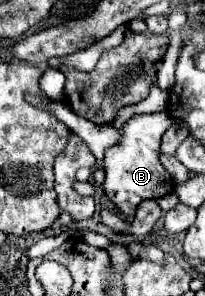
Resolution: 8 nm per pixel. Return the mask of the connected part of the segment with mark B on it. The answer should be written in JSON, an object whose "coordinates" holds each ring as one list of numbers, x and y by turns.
{"coordinates":[[168,111,135,115,121,128,123,140,105,152,103,190,105,190,107,198,115,204,119,214,135,216,139,202,149,200,149,198,157,200,157,198,163,198,173,192,173,188,175,188,173,178,159,162,161,138,171,127,173,121,175,120]]}

